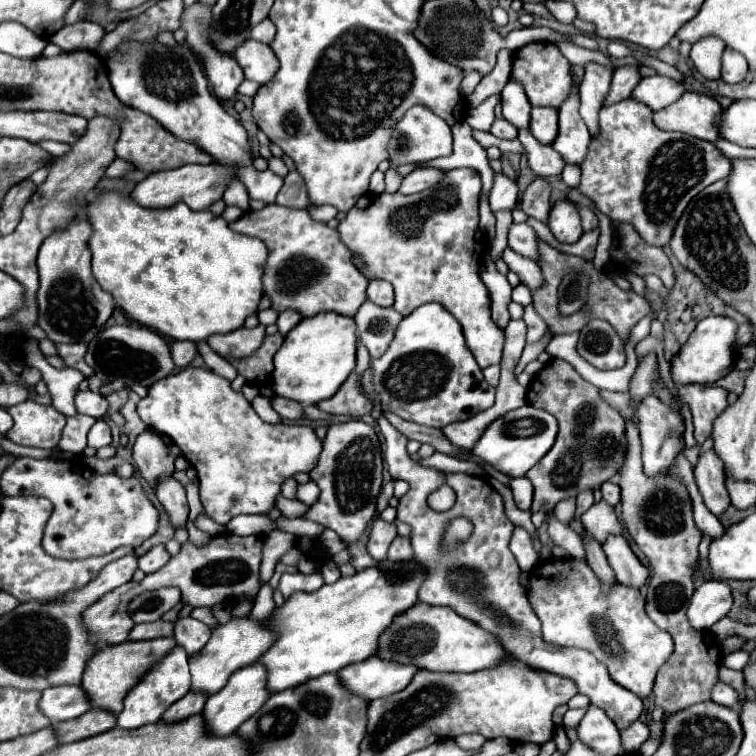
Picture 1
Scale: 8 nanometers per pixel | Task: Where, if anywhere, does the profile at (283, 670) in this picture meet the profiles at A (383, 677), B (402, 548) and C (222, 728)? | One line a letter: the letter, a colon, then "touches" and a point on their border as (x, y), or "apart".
A: touches (354, 663)
B: touches (399, 562)
C: touches (266, 676)

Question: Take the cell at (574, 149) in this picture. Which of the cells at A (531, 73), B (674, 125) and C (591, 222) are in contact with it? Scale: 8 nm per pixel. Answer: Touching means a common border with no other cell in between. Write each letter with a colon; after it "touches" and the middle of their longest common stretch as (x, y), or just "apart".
A: touches (572, 87)
B: apart
C: apart

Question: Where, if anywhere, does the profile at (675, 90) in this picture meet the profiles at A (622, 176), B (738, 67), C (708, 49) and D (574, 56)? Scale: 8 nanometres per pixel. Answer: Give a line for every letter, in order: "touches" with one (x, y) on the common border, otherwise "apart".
A: touches (642, 102)
B: apart
C: apart
D: apart

